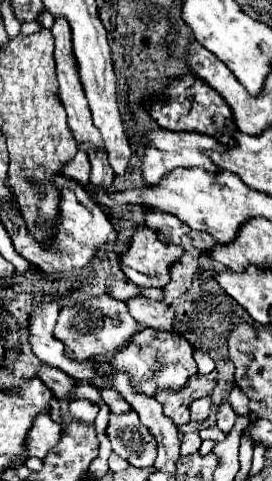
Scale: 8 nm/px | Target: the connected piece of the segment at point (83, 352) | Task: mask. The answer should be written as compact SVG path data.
M98 295L84 303L68 305L60 309L58 323L54 327L54 337L64 343L64 353L74 361L94 359L96 355L114 353L120 345L126 343L138 329L138 323L126 311L126 305L110 295Z

